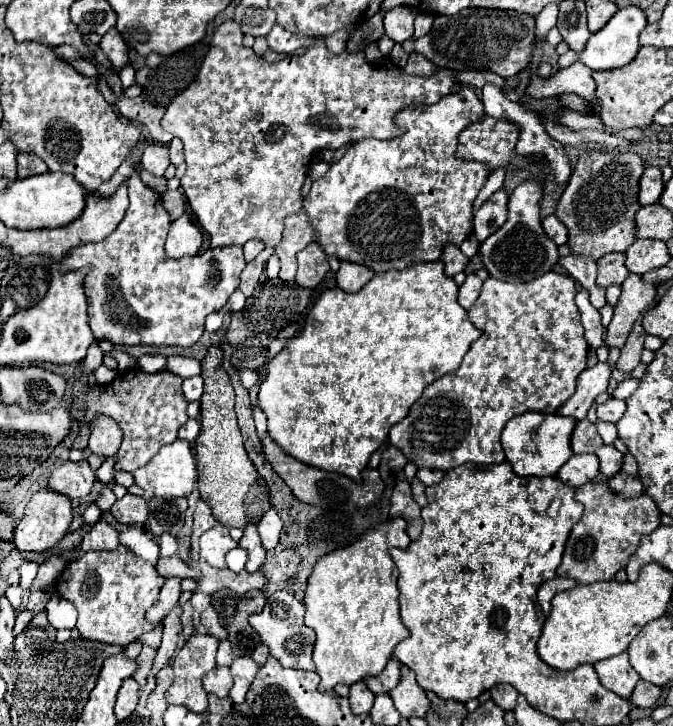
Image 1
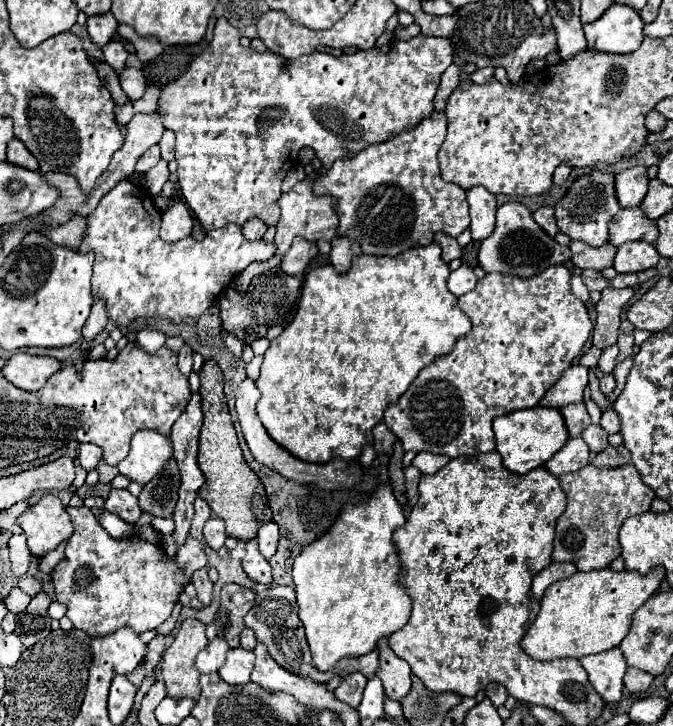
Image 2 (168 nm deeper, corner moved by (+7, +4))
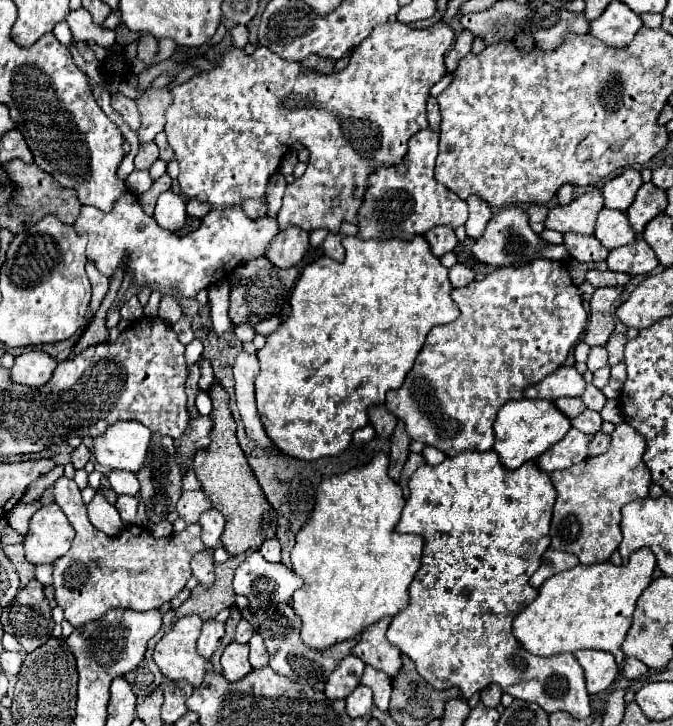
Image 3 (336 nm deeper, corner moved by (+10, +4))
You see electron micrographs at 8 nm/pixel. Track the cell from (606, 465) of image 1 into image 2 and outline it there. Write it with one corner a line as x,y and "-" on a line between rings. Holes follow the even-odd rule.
590,425
584,433
582,439
588,443
590,451
596,455
608,447
608,433
600,425

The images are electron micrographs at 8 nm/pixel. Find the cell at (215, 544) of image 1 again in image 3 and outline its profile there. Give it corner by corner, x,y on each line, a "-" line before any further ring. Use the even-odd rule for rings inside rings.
211,507
199,517
199,525
203,527
203,543
205,543
205,547
215,549
219,545
221,533
225,529
225,517
215,507

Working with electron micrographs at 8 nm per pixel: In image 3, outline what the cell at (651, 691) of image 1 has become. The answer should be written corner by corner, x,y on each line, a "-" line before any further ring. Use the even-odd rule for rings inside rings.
625,657
625,659
623,659
623,669
621,669
621,673
623,673
627,679
641,679
641,677
645,677
645,675
649,673
649,669
647,669
645,663
641,663
641,661
633,659
633,657

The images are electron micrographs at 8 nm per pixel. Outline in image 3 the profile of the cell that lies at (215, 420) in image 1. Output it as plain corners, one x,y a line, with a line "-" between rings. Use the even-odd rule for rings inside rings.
215,383
209,389
209,397
213,399
211,445
195,455
193,471
195,471
197,479
201,481
201,487
205,489
213,507
217,511
221,511
223,517
227,519
227,527
221,535
221,543
223,543
225,551
231,555
239,555
239,553
245,553
249,549
257,551
265,539
275,537
275,529
277,529
275,509
265,499
257,479
253,477
253,471
251,471
251,467
249,467
249,463
247,463
247,459
237,443
235,419
229,411
227,391
219,383

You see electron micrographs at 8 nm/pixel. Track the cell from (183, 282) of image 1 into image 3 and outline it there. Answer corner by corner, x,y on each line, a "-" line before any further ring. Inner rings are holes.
125,193
125,197
121,197
109,213
101,213
97,207
81,207
75,231
89,237
87,257
95,261
103,275
111,277
119,263
129,257
127,271
133,273
137,285
157,285
169,291
177,289
183,297
195,297
197,291
229,277
241,261
263,257
269,241
277,235
279,225
277,219
269,215
249,219
243,215
241,205
237,205
237,209
225,209
225,213
217,213
217,209
209,211
201,219
201,227
197,231
179,237
161,229
153,217
143,213
137,197
133,193

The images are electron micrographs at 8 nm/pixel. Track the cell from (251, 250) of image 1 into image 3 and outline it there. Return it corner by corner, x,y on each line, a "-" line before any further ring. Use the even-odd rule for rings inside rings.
245,201
243,211
247,217
263,217
267,213
267,205
263,201

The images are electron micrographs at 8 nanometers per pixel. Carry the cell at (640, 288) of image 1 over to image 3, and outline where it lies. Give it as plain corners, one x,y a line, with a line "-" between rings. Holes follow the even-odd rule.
603,287
595,289
591,297
591,313
585,329
583,341
587,345
605,345
609,335
613,333
613,317
611,317
611,305
621,295
621,287

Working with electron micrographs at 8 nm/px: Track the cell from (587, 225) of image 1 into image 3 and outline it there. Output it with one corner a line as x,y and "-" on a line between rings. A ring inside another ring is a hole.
591,189
589,193
581,195
569,205
557,205
555,209
549,209
545,227
555,229
559,233
573,231
581,235
593,235
595,219
601,209
603,209
603,195
599,189

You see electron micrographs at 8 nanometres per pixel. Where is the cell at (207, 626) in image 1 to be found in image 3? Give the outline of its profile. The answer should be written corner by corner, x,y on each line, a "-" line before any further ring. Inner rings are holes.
205,549
203,553
197,553
197,557
193,557
193,561
191,561
193,575
205,587
211,587
211,583
215,579
213,565
215,565
215,561
213,561
213,551
211,549

